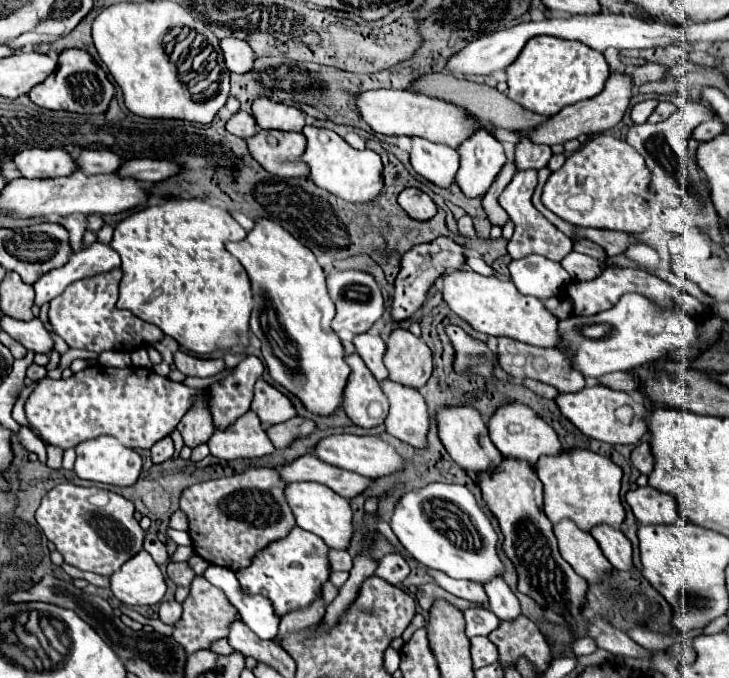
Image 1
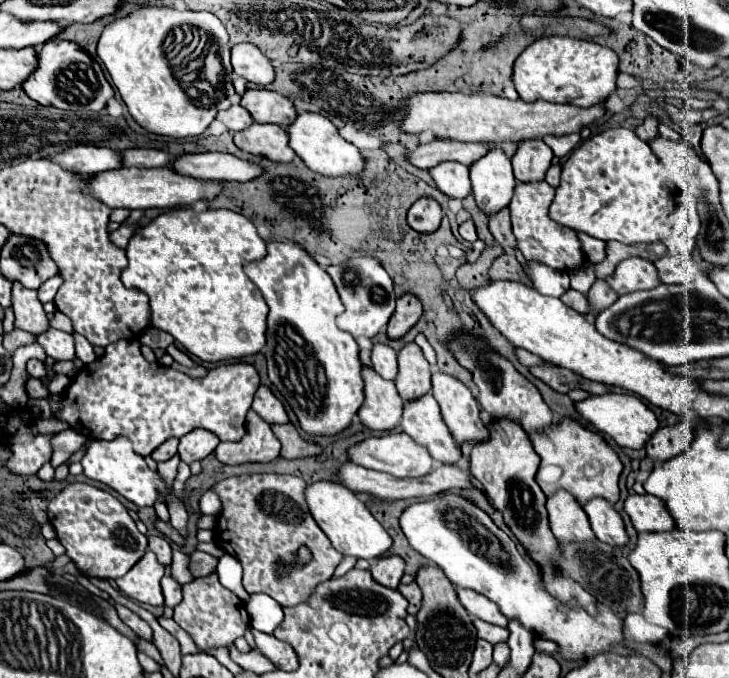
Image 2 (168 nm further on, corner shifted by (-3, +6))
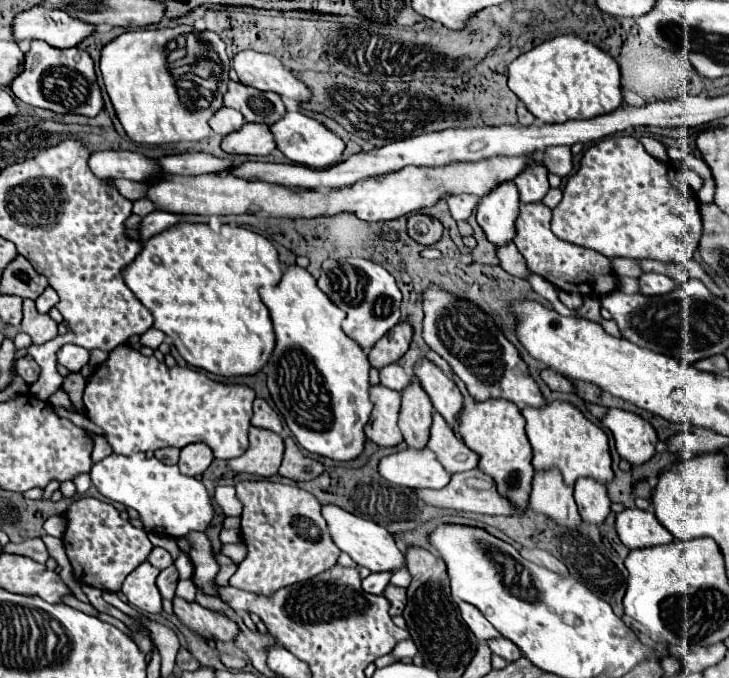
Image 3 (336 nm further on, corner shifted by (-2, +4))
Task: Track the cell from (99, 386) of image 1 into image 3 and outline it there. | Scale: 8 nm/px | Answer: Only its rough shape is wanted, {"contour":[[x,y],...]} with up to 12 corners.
{"contour":[[122,343],[90,375],[114,453],[248,449],[254,389]]}

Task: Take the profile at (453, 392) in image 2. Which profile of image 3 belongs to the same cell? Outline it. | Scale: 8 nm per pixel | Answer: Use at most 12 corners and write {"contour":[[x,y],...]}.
{"contour":[[430,361],[414,373],[448,425],[458,423],[464,397]]}

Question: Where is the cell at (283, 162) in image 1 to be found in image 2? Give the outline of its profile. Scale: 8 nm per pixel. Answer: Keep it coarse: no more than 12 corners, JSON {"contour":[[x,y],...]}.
{"contour":[[253,123],[235,133],[241,151],[277,163],[295,157],[279,125]]}

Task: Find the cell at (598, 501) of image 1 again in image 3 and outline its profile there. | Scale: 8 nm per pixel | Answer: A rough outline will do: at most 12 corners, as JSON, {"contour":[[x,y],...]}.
{"contour":[[574,405],[524,407],[536,471],[614,479],[606,433]]}

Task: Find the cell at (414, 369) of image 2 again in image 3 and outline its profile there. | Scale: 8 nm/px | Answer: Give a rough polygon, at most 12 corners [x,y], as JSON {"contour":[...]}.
{"contour":[[412,377],[398,427],[408,447],[428,441],[434,407]]}

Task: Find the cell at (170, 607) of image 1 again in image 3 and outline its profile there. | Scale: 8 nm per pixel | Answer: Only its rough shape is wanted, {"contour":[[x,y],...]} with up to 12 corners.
{"contour":[[174,565],[160,571],[156,585],[164,599],[174,599],[178,571]]}

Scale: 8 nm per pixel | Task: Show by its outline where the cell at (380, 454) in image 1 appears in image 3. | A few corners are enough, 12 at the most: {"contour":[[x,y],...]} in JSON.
{"contour":[[406,447],[378,461],[386,481],[440,489],[448,473],[430,449]]}

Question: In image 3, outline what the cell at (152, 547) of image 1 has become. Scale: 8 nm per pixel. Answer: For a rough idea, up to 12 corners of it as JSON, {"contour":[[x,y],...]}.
{"contour":[[154,547],[148,561],[156,569],[166,569],[174,563],[170,553]]}

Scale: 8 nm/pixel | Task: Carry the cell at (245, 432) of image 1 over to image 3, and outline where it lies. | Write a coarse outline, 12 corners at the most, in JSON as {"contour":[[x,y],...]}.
{"contour":[[250,427],[250,447],[232,471],[270,477],[284,453],[282,435]]}

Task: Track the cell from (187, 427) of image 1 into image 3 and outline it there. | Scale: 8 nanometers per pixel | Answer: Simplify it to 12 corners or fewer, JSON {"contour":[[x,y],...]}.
{"contour":[[190,443],[180,453],[180,471],[194,477],[214,455],[206,443]]}

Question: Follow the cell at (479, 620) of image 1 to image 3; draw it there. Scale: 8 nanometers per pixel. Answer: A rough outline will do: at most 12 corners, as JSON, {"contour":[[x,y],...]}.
{"contour":[[490,639],[492,653],[506,661],[516,661],[522,655],[512,641]]}

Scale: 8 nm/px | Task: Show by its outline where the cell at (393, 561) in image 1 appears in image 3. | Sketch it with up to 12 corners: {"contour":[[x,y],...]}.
{"contour":[[370,573],[362,579],[368,593],[380,595],[388,587],[392,573]]}

